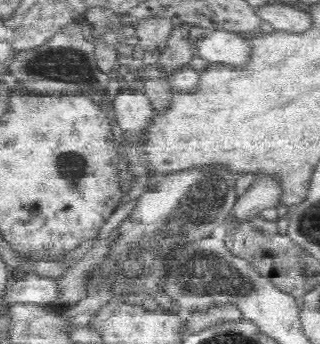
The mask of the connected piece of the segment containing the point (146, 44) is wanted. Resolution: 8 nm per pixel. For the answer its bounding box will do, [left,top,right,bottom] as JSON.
[134,17,172,55]

